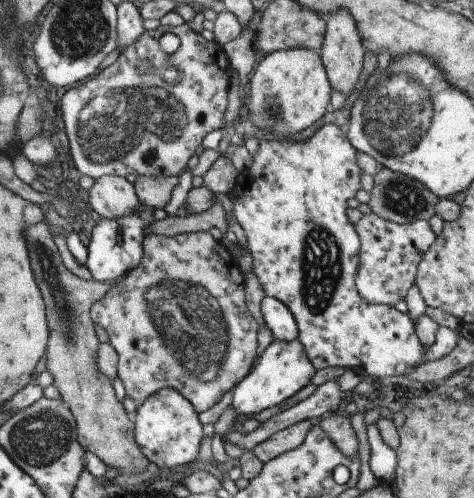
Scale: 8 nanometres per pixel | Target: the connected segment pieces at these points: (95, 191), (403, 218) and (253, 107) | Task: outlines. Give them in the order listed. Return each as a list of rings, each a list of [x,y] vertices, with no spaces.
[[[120,175],[97,179],[89,194],[92,208],[106,219],[117,219],[141,209],[136,184]]]
[[[380,167],[373,176],[374,187],[371,190],[371,199],[368,203],[372,213],[380,218],[395,223],[410,224],[419,220],[428,221],[436,215],[436,205],[440,198],[430,192],[422,182],[394,172],[386,167]]]
[[[307,48],[282,49],[269,54],[260,62],[250,80],[245,97],[249,118],[261,129],[278,136],[294,136],[310,128],[326,112],[332,94],[331,82],[326,78],[324,60]]]

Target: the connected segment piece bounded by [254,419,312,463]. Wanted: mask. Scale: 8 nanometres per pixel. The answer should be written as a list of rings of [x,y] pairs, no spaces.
[[[306,419],[275,434],[265,443],[259,444],[254,452],[262,462],[269,463],[287,452],[304,446],[310,430],[312,430],[312,422]]]

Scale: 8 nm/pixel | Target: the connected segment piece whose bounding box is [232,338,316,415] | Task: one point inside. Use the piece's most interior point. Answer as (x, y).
(284, 369)

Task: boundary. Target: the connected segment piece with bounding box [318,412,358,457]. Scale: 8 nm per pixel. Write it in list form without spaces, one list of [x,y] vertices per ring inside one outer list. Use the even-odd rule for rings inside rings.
[[[334,412],[323,416],[318,426],[347,457],[358,455],[358,437],[350,423],[350,417]]]

